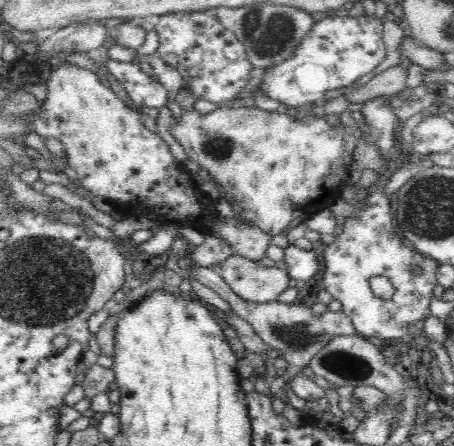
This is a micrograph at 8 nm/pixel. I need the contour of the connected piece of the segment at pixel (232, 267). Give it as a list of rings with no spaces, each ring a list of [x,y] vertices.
[[[233,253],[219,265],[222,269],[220,275],[230,289],[240,299],[255,304],[278,301],[292,279],[286,269],[253,264],[252,260],[238,253]]]

